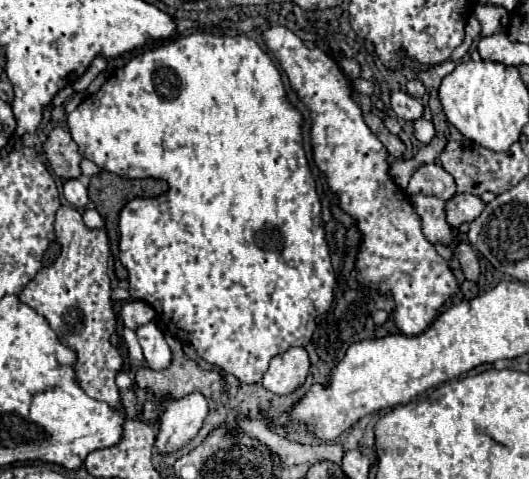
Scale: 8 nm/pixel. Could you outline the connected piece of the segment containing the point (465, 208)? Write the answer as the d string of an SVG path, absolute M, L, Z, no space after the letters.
M455 194L447 202L447 224L457 228L463 222L473 222L485 208L485 202L473 194Z

